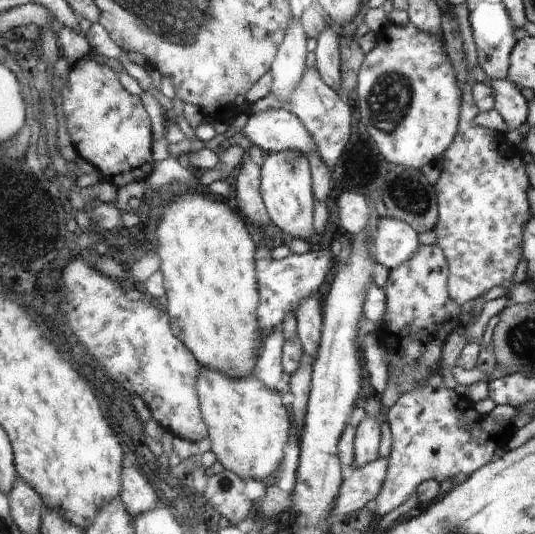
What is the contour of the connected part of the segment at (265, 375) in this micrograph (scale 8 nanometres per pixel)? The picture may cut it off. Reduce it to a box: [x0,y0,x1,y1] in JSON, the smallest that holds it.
[254,327,284,389]

